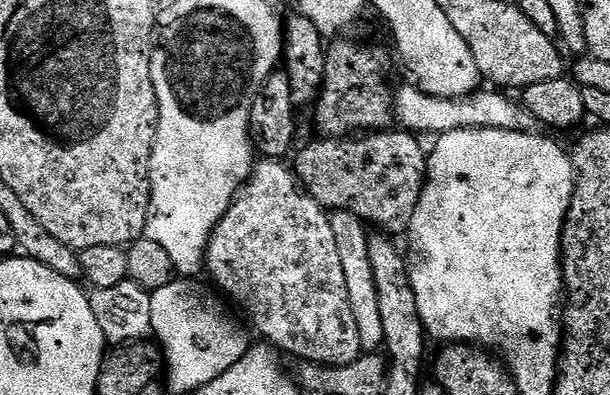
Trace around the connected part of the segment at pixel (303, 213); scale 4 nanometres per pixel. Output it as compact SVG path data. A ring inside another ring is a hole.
M260 160L253 165L252 173L237 190L224 219L208 241L206 274L208 270L211 281L248 313L247 321L252 321L264 337L261 339L277 351L285 350L300 362L317 362L319 366L354 364L362 353L358 324L354 324L354 312L350 312L350 292L346 292L332 219L329 211L306 193L293 167L284 165L288 164L280 160Z

